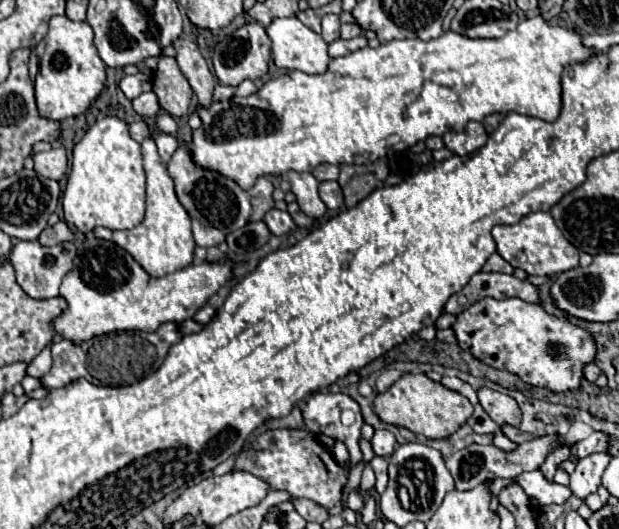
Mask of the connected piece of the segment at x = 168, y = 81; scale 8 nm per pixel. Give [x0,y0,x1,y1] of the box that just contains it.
[152,56,192,116]

